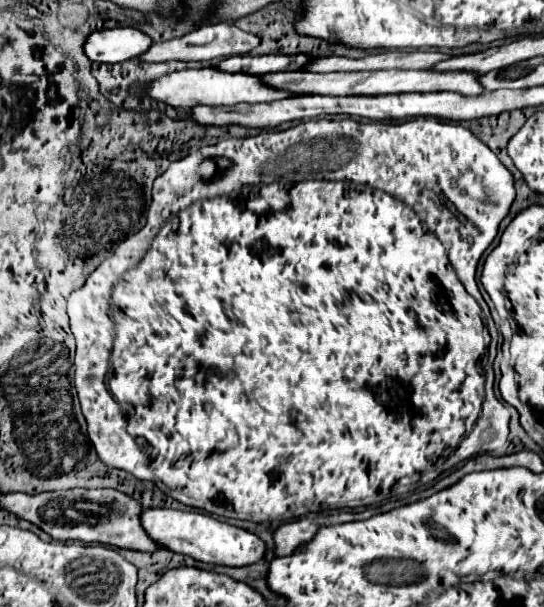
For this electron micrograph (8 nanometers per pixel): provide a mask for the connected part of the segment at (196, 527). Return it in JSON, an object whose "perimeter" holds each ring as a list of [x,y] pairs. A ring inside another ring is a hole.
{"perimeter":[[[149,508],[143,512],[143,528],[147,528],[149,536],[167,544],[167,550],[191,556],[195,560],[207,564],[221,564],[221,566],[249,566],[257,560],[263,560],[267,554],[267,544],[253,532],[219,522],[217,518],[201,512],[181,512],[181,510],[165,510],[165,508]]]}

